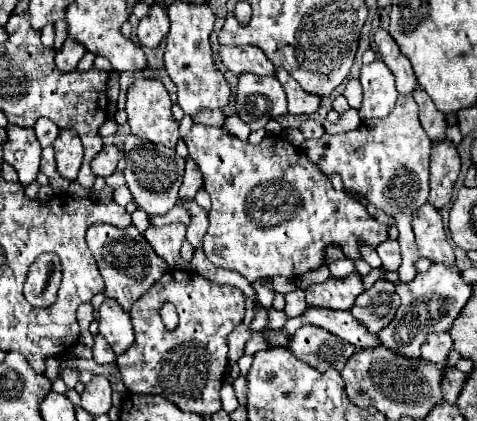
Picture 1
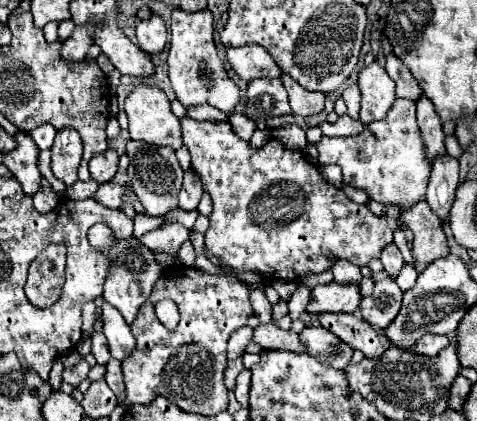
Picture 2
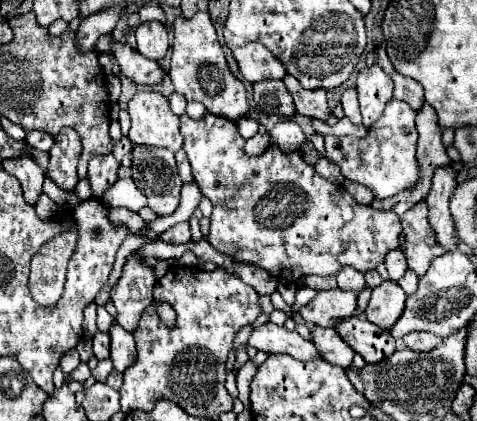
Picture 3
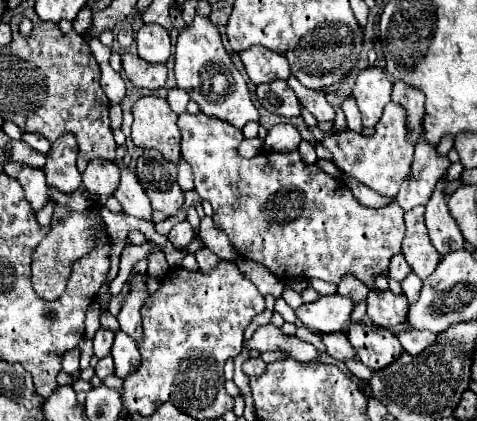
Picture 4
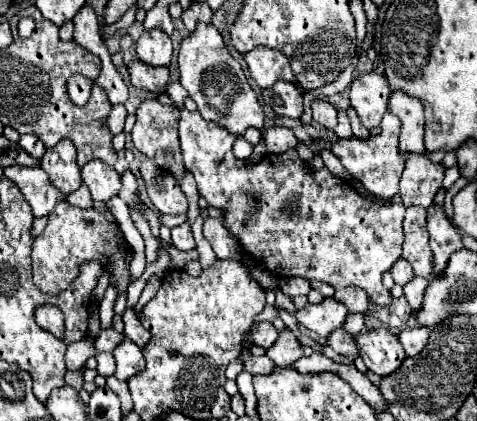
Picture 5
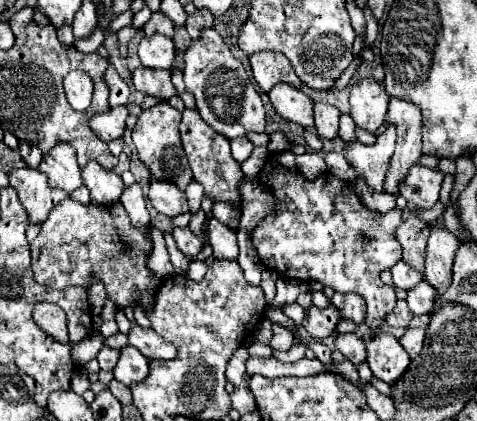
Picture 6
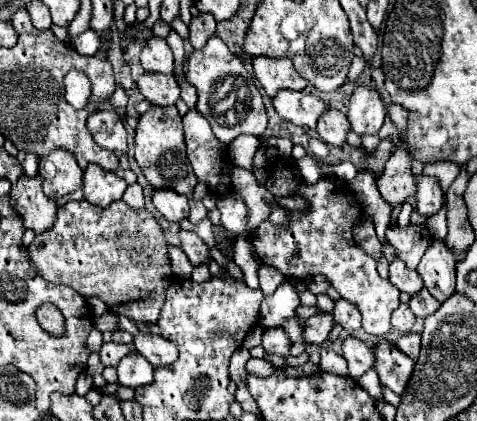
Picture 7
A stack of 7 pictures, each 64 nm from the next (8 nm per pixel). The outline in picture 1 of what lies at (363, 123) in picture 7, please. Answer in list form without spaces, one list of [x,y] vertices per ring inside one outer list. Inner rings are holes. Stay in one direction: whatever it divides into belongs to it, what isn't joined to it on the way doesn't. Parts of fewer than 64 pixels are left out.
[[[374,60],[362,66],[360,82],[364,88],[364,100],[360,106],[360,118],[384,118],[392,112],[396,102],[396,86],[390,68],[382,60]]]

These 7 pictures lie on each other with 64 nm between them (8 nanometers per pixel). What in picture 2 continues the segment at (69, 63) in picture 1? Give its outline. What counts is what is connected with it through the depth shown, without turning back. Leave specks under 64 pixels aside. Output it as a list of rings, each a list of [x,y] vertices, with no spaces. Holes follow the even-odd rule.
[[[74,28],[72,36],[62,44],[60,54],[64,60],[78,62],[78,60],[86,58],[90,46],[92,46],[92,40],[88,40],[88,32],[84,32],[82,28]]]

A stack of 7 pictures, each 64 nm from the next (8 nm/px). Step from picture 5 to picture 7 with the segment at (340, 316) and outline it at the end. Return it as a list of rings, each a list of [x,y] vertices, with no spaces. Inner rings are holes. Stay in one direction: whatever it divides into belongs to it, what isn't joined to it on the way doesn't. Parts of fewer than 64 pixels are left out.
[[[318,312],[304,320],[304,340],[310,344],[322,344],[334,328],[334,316],[330,312]]]

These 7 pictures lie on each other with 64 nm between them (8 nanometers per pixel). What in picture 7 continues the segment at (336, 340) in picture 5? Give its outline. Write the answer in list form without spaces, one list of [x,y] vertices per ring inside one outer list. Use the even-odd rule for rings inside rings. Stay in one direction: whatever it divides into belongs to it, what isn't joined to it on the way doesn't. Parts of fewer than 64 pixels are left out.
[[[348,336],[342,340],[342,356],[348,362],[350,376],[358,380],[366,370],[372,368],[372,348],[368,348],[362,340]]]

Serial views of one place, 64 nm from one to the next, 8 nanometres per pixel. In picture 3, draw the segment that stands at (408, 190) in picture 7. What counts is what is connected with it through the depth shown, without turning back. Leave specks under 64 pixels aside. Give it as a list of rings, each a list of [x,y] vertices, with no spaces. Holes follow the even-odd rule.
[[[396,70],[390,72],[390,78],[394,82],[394,98],[408,102],[414,110],[420,110],[420,106],[424,102],[424,92],[422,92],[420,84]]]

